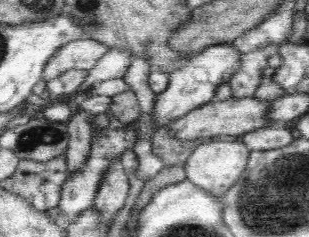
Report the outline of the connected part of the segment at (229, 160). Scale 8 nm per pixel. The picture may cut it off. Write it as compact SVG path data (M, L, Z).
M214 138L207 142L203 141L194 148L184 165L186 179L214 196L221 197L229 191L229 188L238 181L245 171L251 151L252 149L249 149L246 143L238 139L223 141Z

